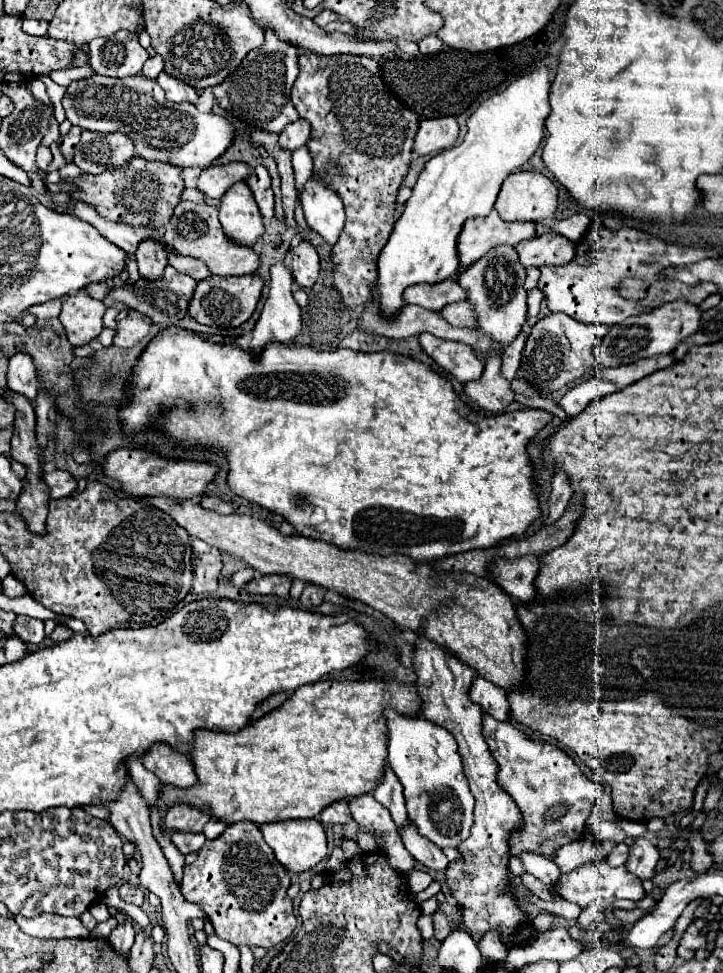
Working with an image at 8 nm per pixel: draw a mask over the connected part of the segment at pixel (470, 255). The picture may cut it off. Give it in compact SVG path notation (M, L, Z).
M492 211L488 217L476 217L466 221L460 239L458 239L458 251L460 251L460 271L466 269L466 265L472 265L478 261L478 257L486 255L490 247L508 243L518 245L524 239L536 237L536 223L530 221L502 221L496 211Z

